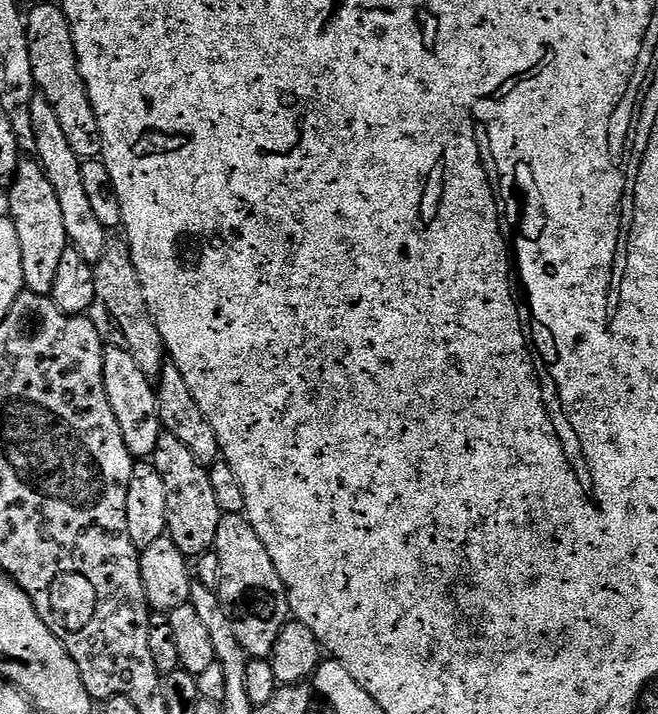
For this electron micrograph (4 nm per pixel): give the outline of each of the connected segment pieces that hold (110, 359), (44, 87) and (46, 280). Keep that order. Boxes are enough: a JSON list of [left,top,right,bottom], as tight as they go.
[[104,346,162,458],[26,3,102,161],[6,158,70,296]]

